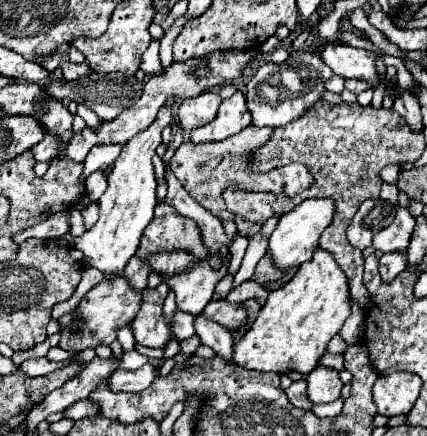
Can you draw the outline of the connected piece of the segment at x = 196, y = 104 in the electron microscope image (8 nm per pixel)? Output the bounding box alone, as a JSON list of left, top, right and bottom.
[179,90,221,132]

